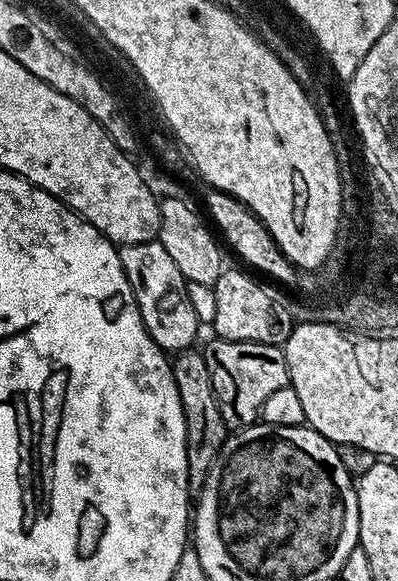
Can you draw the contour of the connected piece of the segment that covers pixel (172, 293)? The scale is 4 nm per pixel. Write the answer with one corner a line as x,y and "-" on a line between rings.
157,238
137,244
122,244
118,251
122,270
126,270
126,278
136,295
136,304
140,307
140,317
152,341
168,354
191,349
195,345
192,343
195,342
196,335
202,331
202,325
186,294
188,281
182,270
174,266
174,258
170,258
166,246
162,246

